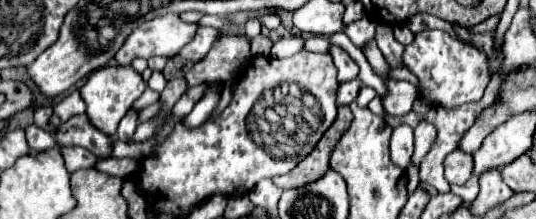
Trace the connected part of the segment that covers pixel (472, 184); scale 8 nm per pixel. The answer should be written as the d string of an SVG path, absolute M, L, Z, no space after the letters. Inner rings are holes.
M475 173L469 177L469 181L465 183L465 185L451 185L451 193L455 193L455 195L459 195L463 201L473 201L475 197L477 197L477 193L479 193L479 185L477 185L477 177L475 177Z

